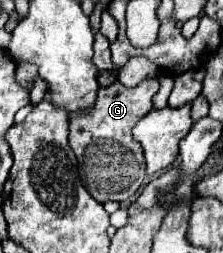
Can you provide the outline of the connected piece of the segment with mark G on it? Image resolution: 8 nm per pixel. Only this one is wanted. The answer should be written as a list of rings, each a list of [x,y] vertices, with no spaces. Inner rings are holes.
[[[145,79],[137,87],[125,87],[113,83],[99,89],[97,101],[89,113],[69,115],[69,145],[77,155],[79,173],[85,189],[99,201],[127,201],[143,185],[145,179],[145,159],[143,147],[131,135],[139,119],[143,119],[153,109],[153,95],[159,91],[157,79]]]

